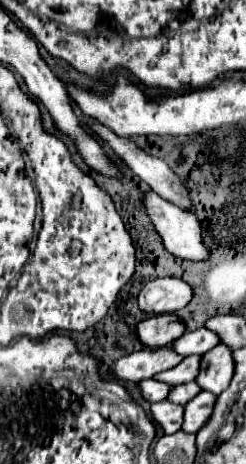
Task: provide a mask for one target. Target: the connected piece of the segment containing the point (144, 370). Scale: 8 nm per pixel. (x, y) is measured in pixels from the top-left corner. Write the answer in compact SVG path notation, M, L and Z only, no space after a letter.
M161 347L161 349L143 349L135 351L131 355L125 355L117 359L111 367L109 373L121 381L143 381L151 379L159 371L167 371L181 363L181 355L175 355L171 347Z

